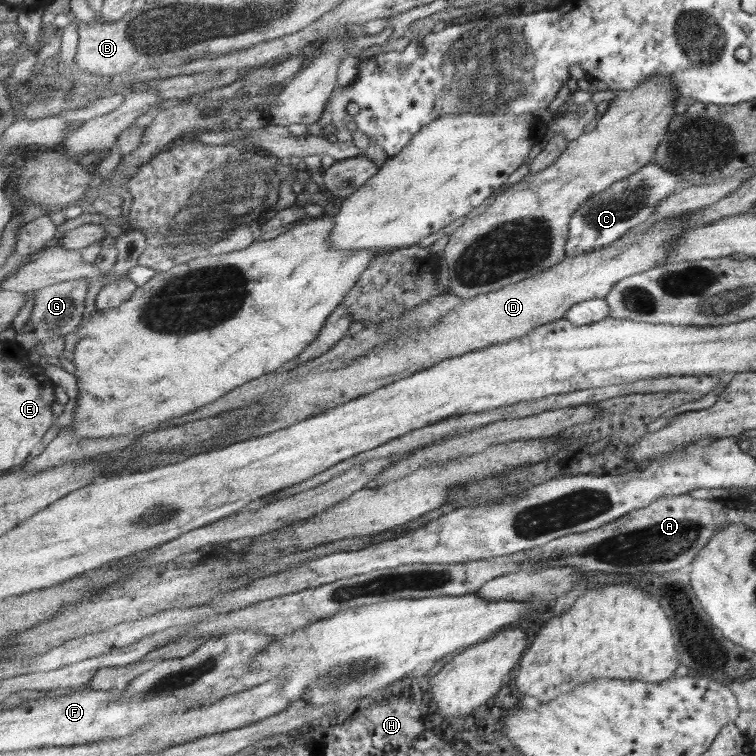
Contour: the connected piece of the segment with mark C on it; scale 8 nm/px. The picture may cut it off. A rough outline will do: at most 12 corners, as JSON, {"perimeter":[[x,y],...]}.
{"perimeter":[[651,161],[574,212],[567,257],[613,244],[683,184]]}

